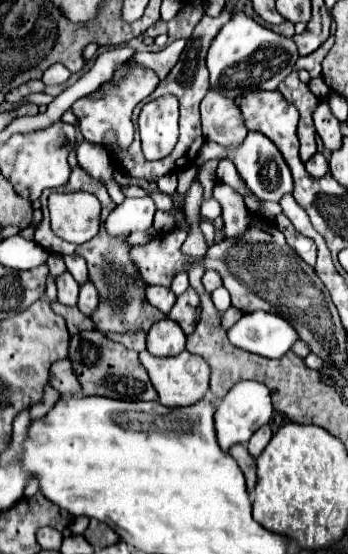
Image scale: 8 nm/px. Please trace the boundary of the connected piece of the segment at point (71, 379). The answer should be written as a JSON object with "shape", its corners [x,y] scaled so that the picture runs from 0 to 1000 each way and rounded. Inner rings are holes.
{"shape":[[[175,648],[164,655],[147,659],[147,673],[141,673],[141,695],[158,699],[175,713],[216,713],[233,709],[233,695],[227,684],[210,670],[210,659],[198,648]]]}

